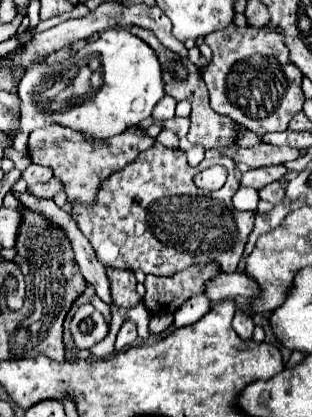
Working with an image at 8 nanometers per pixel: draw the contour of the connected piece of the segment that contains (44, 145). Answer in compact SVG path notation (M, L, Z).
M50 125L44 129L36 129L30 133L28 139L28 153L32 163L50 167L54 171L54 177L58 177L64 185L64 193L68 195L68 201L92 201L96 197L96 185L104 181L104 177L110 177L112 173L124 169L128 163L136 159L138 153L152 147L154 139L144 135L138 127L128 129L128 133L122 133L120 137L112 137L112 141L92 141L80 137L80 133L72 133L72 129L64 129L60 125Z

